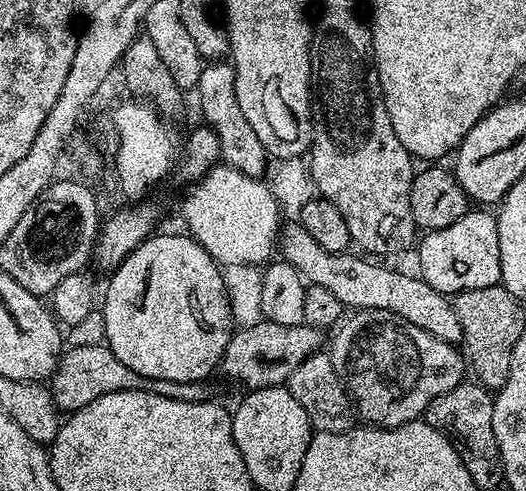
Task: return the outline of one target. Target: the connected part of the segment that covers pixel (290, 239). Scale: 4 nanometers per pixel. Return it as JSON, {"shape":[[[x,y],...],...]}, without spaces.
{"shape":[[[297,221],[283,222],[278,237],[278,247],[280,255],[282,251],[281,258],[291,263],[307,284],[328,289],[328,293],[333,293],[336,301],[340,301],[343,308],[359,311],[384,309],[388,313],[396,313],[404,317],[404,321],[412,321],[412,325],[432,333],[432,337],[440,341],[461,344],[460,317],[456,317],[453,302],[436,289],[432,289],[432,285],[428,285],[417,274],[405,275],[402,271],[381,267],[378,264],[381,262],[371,261],[358,253],[328,253],[328,249],[316,245],[308,229],[304,229]]]}

